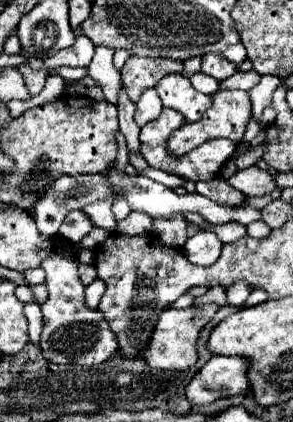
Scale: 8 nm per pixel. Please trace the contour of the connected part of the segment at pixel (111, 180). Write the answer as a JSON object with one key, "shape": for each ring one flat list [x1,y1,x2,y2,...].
{"shape":[[110,169,106,175,102,173,94,173,94,175,58,175,52,183,50,189,46,189,42,193,42,197,34,203,34,217,38,223,38,231,44,235,56,235,58,227,62,225,64,217,74,211,74,209,82,209,88,203,94,203,96,199,118,199,118,197,126,197,128,205,132,211,138,213,146,213,150,219,170,219,174,215,186,215,186,213,200,213,208,223,212,225,222,225,228,221,238,221,242,225,248,225,250,221,260,219,260,211,252,209,252,207,222,207,216,205,214,201,210,201,208,197,200,195,200,193,186,193,186,195,176,195,172,189,140,175,128,175,122,173,118,169]]}

